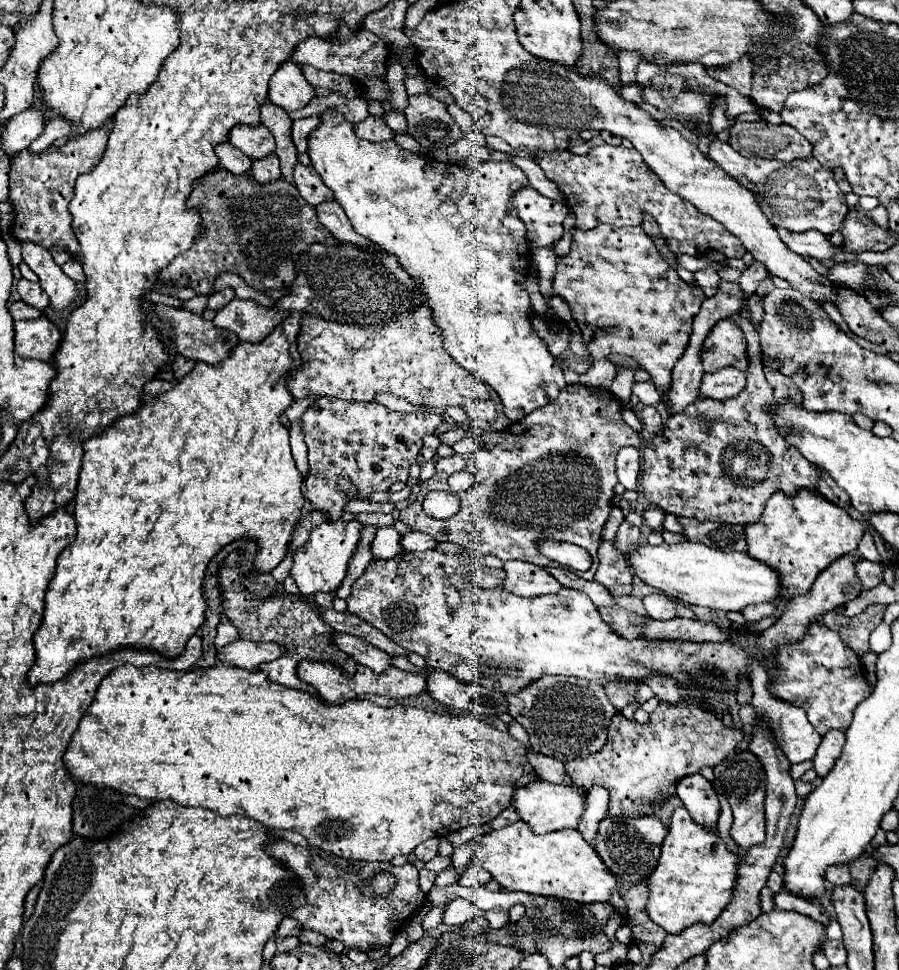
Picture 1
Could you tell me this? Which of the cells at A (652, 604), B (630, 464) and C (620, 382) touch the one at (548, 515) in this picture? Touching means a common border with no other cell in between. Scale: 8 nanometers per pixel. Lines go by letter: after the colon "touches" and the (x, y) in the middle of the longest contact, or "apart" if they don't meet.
A: apart
B: touches (615, 458)
C: touches (616, 396)

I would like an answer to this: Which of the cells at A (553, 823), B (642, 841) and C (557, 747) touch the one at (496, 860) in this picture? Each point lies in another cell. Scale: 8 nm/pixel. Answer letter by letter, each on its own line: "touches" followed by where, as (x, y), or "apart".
A: touches (545, 833)
B: touches (606, 866)
C: apart

